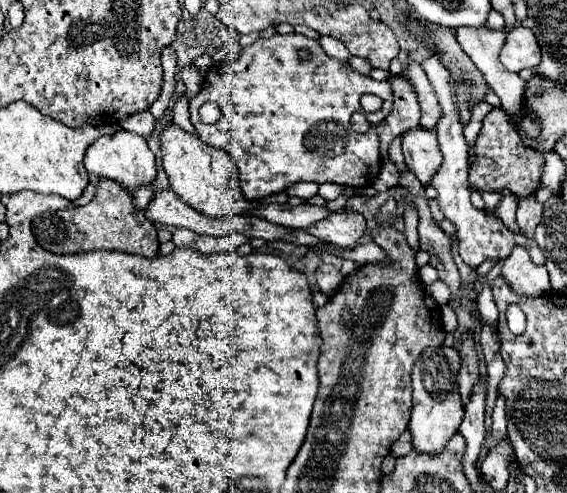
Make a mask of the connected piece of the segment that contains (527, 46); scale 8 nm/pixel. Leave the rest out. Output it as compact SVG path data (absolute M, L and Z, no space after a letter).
M515 27L505 41L505 47L501 49L501 63L509 71L521 71L521 69L533 69L541 61L539 43L527 27Z

